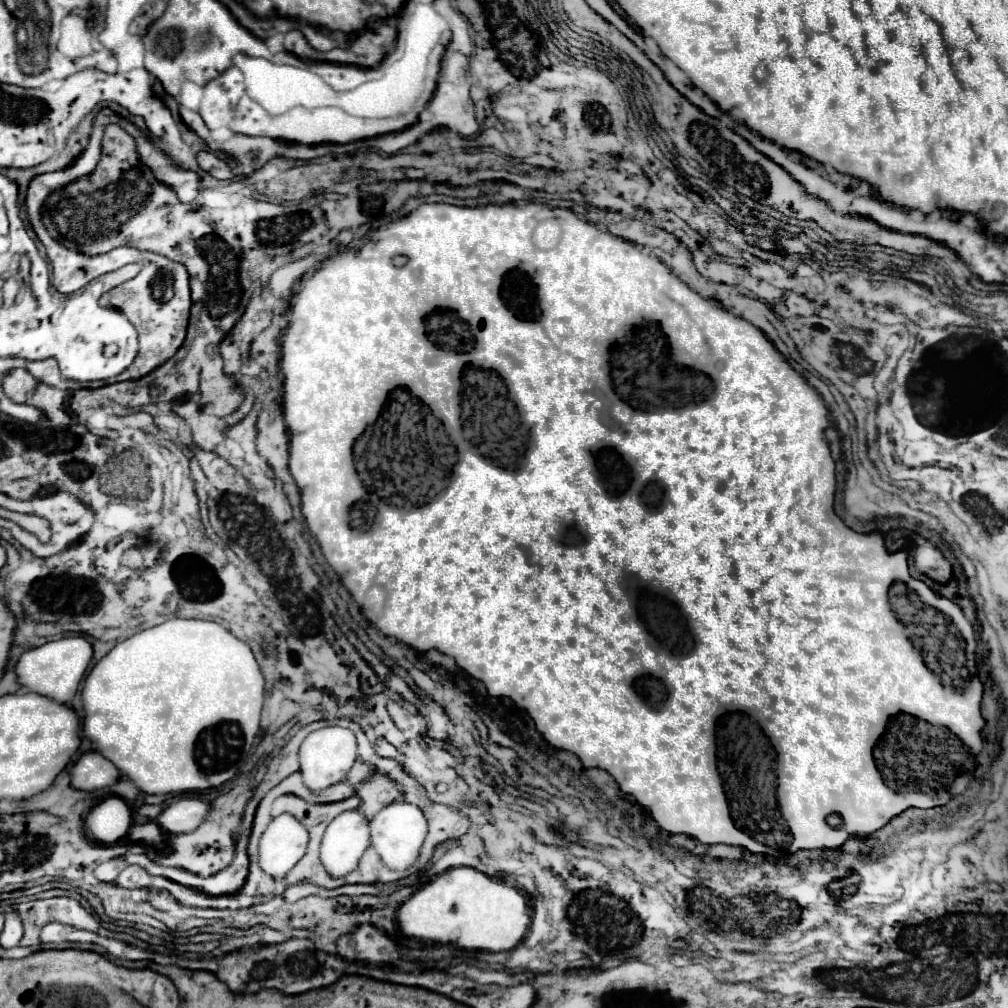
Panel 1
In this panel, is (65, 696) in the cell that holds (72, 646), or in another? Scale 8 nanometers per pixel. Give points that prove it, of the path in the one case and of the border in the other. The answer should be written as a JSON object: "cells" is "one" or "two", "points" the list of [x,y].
{"cells":"one","points":[[68,672]]}

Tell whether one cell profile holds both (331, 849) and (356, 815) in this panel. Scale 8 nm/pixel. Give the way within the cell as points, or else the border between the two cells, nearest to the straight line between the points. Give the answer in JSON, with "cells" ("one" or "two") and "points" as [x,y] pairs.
{"cells":"one","points":[[348,832]]}

